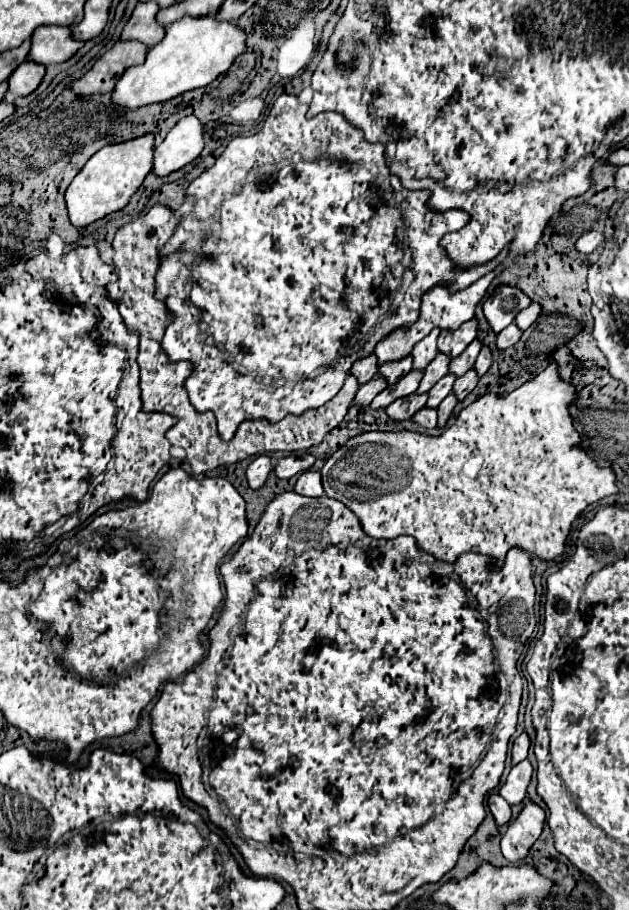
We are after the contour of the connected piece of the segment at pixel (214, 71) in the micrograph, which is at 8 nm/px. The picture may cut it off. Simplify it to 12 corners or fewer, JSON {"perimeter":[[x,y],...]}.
{"perimeter":[[186,16],[112,104],[138,110],[208,86],[244,52],[234,22]]}

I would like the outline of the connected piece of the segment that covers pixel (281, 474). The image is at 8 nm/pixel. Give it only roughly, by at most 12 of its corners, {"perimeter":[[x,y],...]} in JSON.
{"perimeter":[[292,454],[278,462],[278,478],[292,478],[314,466],[312,454]]}

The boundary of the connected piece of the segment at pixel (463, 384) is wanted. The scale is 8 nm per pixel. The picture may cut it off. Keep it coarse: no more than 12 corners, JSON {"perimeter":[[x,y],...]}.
{"perimeter":[[474,368],[462,374],[452,392],[464,400],[478,384],[480,376]]}

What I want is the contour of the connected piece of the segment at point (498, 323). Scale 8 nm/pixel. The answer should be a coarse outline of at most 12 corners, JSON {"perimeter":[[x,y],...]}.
{"perimeter":[[498,286],[484,314],[498,334],[530,304],[518,286]]}

